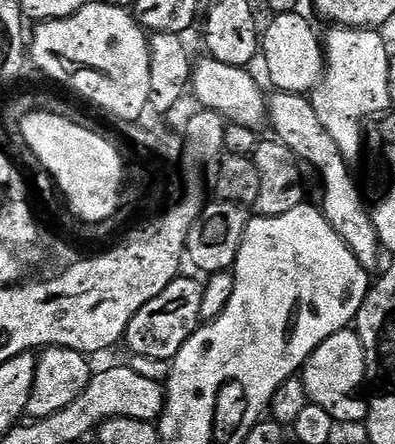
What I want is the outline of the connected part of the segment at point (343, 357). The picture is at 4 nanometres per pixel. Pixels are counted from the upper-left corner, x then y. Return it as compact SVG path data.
M354 329L338 331L333 333L333 337L321 341L321 345L317 345L317 349L307 358L301 372L308 400L321 405L321 409L325 409L325 413L329 413L329 417L333 417L339 425L362 424L366 420L369 403L364 392L363 395L359 392L364 390L366 377L365 349Z

